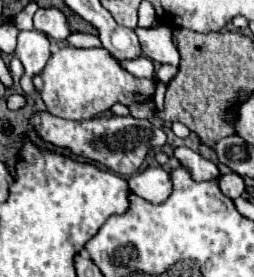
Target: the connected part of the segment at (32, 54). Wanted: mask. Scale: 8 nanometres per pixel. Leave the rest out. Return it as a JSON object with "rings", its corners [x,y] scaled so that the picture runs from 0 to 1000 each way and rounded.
{"rings":[[[79,112],[71,162],[63,162],[63,206],[87,220],[94,256],[102,256],[94,278],[79,285],[79,314],[102,343],[118,343],[134,329],[126,278],[173,249],[189,206],[197,206],[189,134],[157,112]]]}

